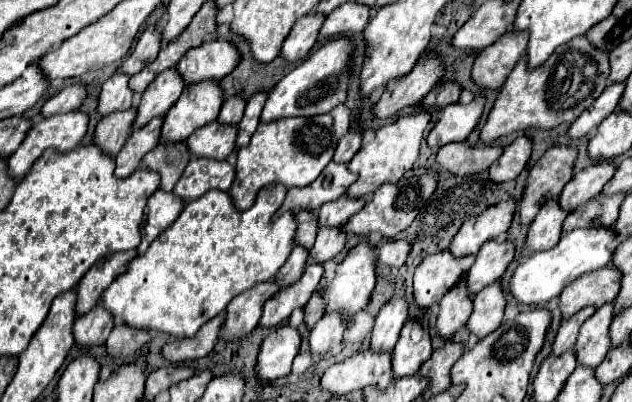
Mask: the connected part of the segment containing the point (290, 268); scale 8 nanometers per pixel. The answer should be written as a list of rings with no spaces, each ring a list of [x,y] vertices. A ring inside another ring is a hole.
[[[295,246],[293,248],[289,260],[283,264],[283,268],[277,274],[277,280],[279,280],[281,288],[285,288],[285,286],[289,286],[289,284],[293,284],[293,282],[297,282],[301,278],[303,270],[307,266],[305,264],[307,262],[307,256],[309,256],[307,248],[303,248],[303,246]]]

